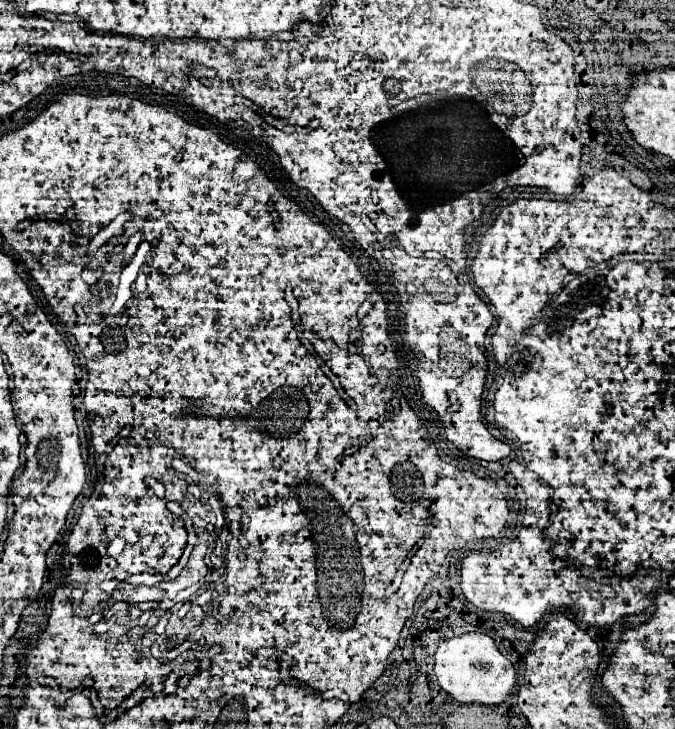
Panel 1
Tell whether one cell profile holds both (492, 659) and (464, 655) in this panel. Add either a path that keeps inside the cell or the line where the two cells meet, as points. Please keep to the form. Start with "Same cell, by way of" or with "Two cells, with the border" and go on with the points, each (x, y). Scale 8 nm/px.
Same cell, by way of (478, 655)

